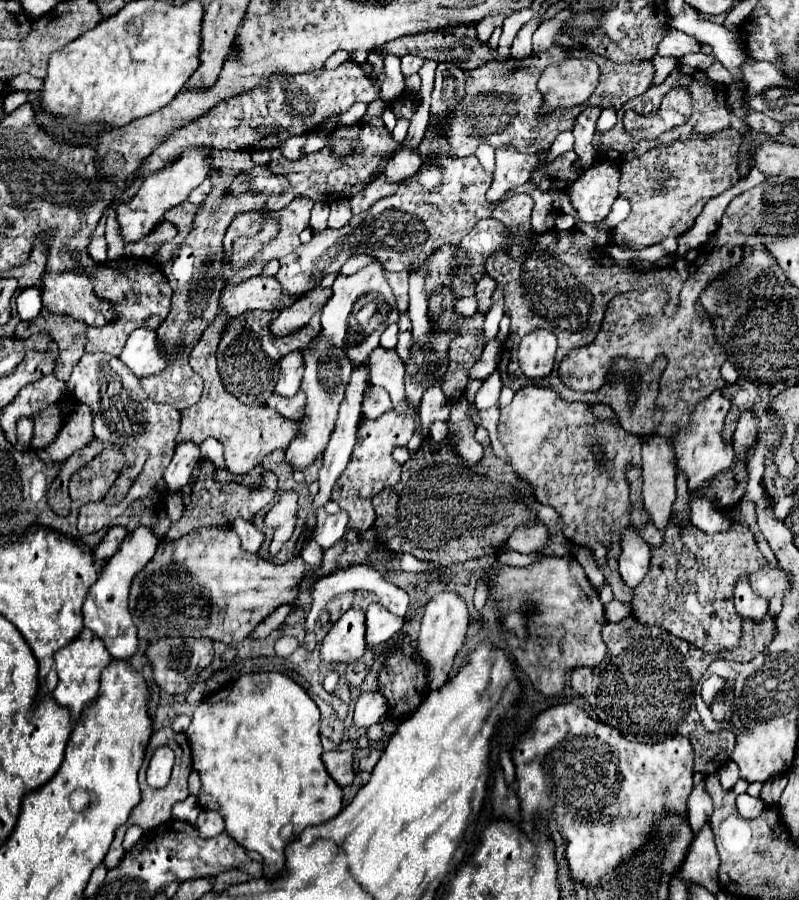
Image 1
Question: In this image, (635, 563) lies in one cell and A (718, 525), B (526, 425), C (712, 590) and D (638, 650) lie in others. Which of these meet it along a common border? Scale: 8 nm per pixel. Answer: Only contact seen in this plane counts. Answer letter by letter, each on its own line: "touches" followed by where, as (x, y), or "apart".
A: apart
B: touches (621, 577)
C: touches (648, 568)
D: apart

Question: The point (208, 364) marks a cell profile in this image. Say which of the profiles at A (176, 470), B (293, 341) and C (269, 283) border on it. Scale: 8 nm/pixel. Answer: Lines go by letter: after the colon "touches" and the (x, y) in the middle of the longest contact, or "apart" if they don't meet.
A: touches (187, 441)
B: touches (221, 377)
C: touches (224, 315)

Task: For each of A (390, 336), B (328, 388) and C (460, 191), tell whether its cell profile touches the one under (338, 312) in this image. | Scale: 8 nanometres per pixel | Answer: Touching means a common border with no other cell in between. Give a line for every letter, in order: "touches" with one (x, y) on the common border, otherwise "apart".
A: touches (384, 330)
B: touches (340, 349)
C: touches (382, 265)

